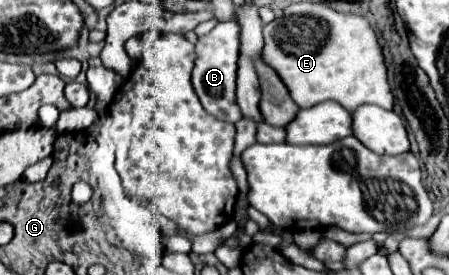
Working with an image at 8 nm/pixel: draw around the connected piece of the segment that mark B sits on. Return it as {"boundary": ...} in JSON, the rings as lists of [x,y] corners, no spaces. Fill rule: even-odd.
{"boundary":[[[235,20],[218,22],[214,30],[210,30],[206,36],[200,36],[194,52],[194,68],[192,68],[192,86],[194,92],[204,106],[208,114],[214,114],[220,120],[226,122],[238,122],[242,118],[242,112],[236,104],[236,62],[239,58],[240,27]]]}

